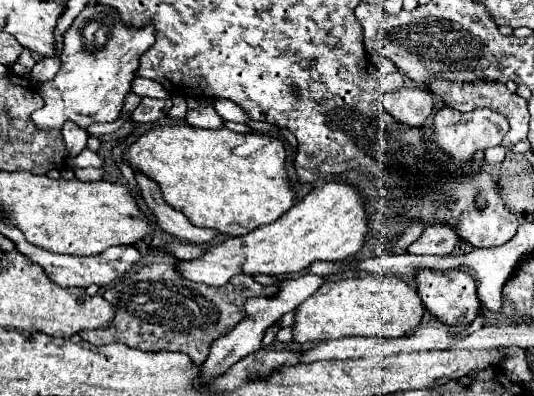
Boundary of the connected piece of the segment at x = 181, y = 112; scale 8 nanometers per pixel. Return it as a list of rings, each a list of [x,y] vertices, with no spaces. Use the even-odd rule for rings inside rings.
[[[174,96],[172,98],[172,108],[170,108],[170,112],[168,112],[168,116],[172,118],[172,120],[184,120],[186,118],[186,110],[188,110],[188,104],[186,104],[186,100],[182,98],[182,96]]]

